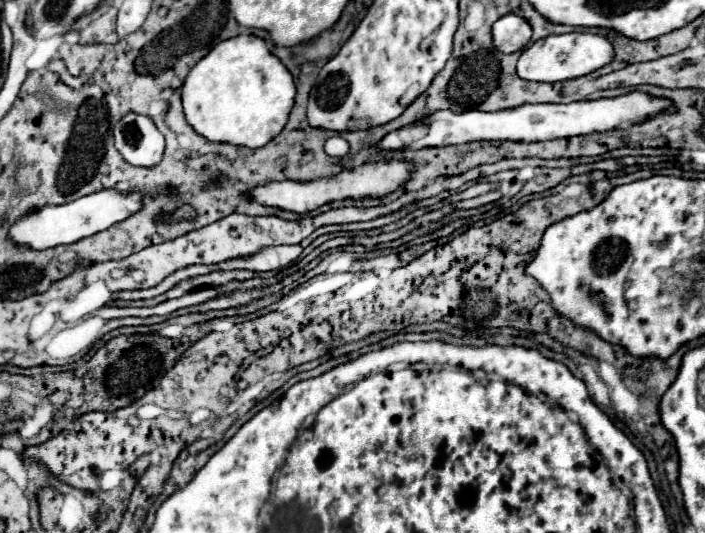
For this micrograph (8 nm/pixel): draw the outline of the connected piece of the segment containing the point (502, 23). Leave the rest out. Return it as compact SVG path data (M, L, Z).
M508 13L494 23L492 37L494 37L496 49L500 49L502 53L514 53L526 47L526 43L532 37L532 27L528 25L526 19L514 13Z

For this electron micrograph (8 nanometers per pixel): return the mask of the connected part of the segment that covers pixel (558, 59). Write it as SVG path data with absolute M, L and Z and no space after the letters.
M566 33L566 35L548 35L538 39L534 45L522 51L518 59L518 77L528 81L566 81L588 75L612 61L612 43L606 37L596 33Z

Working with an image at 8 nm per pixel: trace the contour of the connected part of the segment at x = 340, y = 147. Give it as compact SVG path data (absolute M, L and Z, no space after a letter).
M334 135L334 137L330 137L328 141L326 141L326 153L328 155L332 155L332 157L344 157L346 153L348 153L348 141L346 139L342 139L340 135Z

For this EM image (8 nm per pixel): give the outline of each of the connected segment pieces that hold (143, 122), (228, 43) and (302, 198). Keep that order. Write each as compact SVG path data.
M126 113L114 125L114 145L130 165L152 167L164 155L164 135L146 115Z
M248 33L216 43L216 47L192 67L182 85L186 121L196 133L214 143L250 149L264 147L284 129L294 107L294 97L296 85L292 73L268 51L262 37Z
M388 161L388 163L366 163L362 167L356 167L352 171L342 171L336 177L330 179L318 179L310 183L298 183L298 181L280 181L280 183L268 183L262 187L252 189L252 195L262 205L280 207L294 213L306 213L312 209L322 207L324 203L338 201L338 199L362 199L362 197L380 197L392 193L396 187L400 187L410 177L410 165L406 161Z

